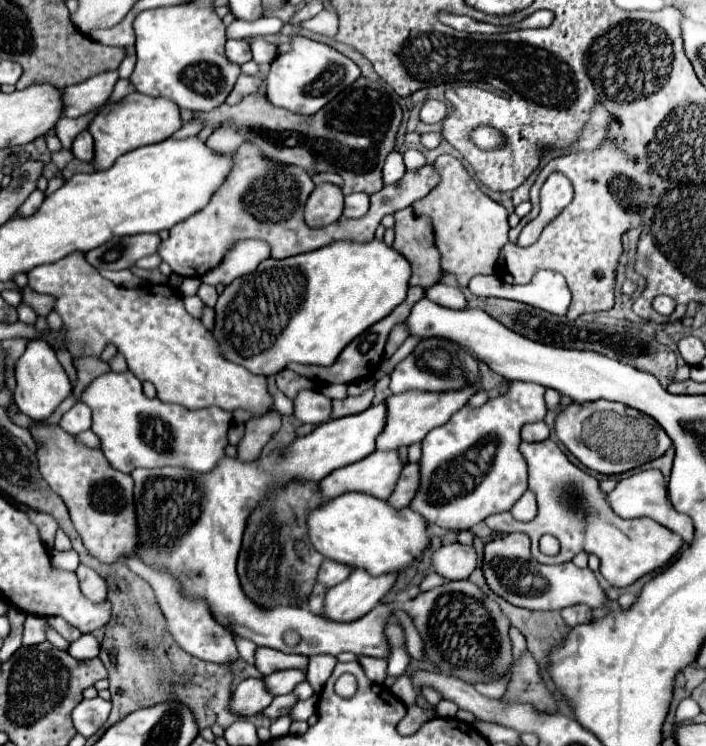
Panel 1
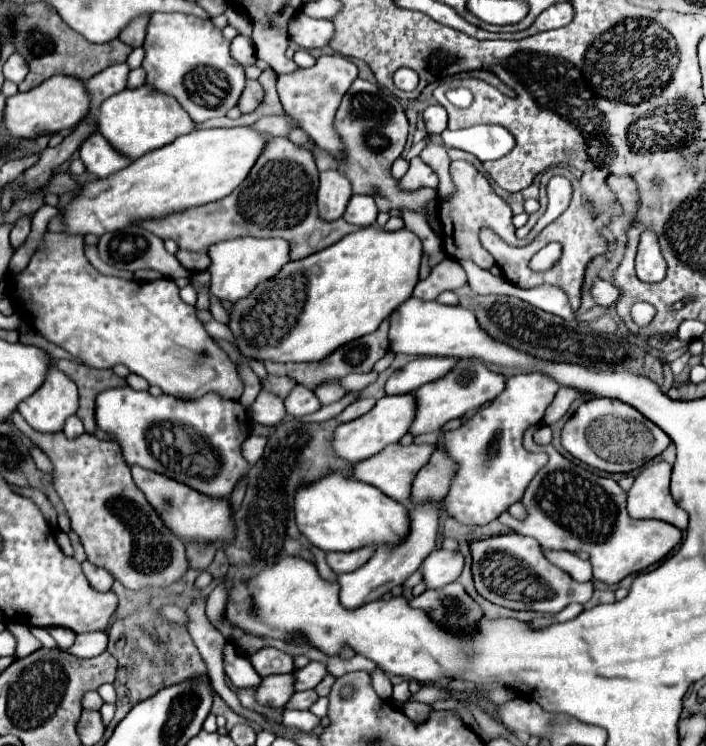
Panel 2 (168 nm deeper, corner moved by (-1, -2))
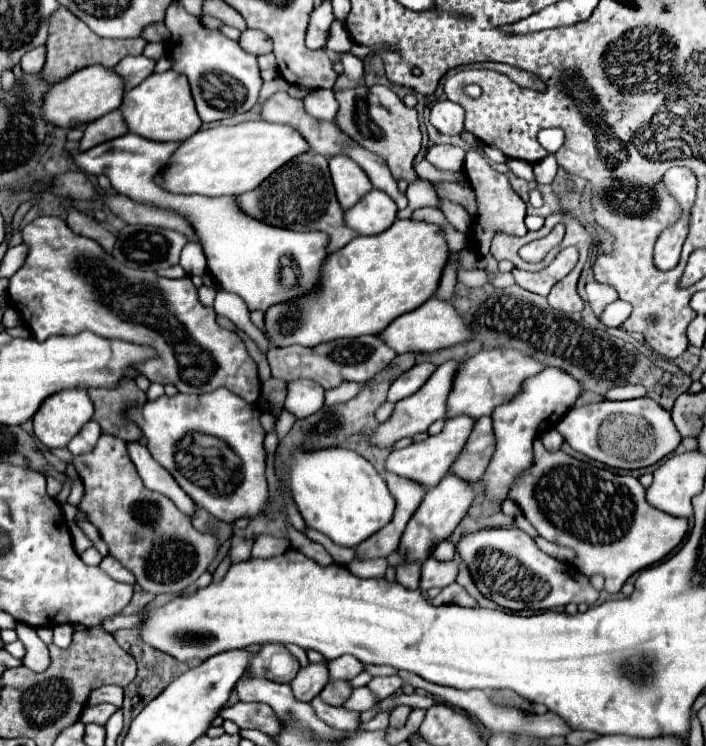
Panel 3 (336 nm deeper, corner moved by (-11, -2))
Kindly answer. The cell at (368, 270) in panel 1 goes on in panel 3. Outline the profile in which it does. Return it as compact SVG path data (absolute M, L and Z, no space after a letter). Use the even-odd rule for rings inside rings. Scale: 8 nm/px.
M397 219L383 233L359 235L343 249L327 255L319 283L311 291L265 311L265 335L273 347L315 347L343 337L379 335L393 319L423 305L437 291L447 259L449 247L439 227Z

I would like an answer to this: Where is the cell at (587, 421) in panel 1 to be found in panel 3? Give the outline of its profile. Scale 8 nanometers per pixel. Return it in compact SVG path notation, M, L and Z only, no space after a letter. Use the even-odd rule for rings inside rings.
M649 397L631 401L601 401L585 407L573 407L555 429L575 451L615 469L649 467L675 451L681 441L681 435L671 421L671 413Z

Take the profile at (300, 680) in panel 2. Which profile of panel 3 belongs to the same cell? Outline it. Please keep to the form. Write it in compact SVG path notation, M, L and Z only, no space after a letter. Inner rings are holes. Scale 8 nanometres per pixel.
M343 655L339 659L327 661L327 669L329 669L329 679L331 681L337 681L337 679L349 681L357 673L363 671L363 663L359 659L355 659L355 657L351 657L351 655Z

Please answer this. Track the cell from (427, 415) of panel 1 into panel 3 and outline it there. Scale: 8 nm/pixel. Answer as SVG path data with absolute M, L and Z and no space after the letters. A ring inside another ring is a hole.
M491 349L491 351L481 351L475 357L467 359L463 365L459 365L455 377L453 377L453 387L447 397L447 419L457 417L457 415L469 415L473 419L479 419L483 415L491 415L497 405L507 403L515 393L519 393L521 383L539 373L539 369L545 369L543 363L533 361L533 357L527 357L519 353L517 349Z

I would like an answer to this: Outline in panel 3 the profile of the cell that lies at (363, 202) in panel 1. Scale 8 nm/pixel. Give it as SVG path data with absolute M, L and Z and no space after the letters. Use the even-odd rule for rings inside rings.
M369 191L357 205L353 205L349 211L345 211L347 227L355 229L359 235L375 235L387 229L397 215L395 201L379 191Z

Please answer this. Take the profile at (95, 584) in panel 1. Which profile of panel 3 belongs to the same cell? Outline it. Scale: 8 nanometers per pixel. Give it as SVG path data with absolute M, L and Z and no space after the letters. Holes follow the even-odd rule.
M109 555L101 561L101 565L99 565L111 579L115 579L115 581L121 581L121 583L129 583L129 585L133 585L135 583L135 577L133 577L133 573L129 571L129 569L125 569L117 559L111 559Z

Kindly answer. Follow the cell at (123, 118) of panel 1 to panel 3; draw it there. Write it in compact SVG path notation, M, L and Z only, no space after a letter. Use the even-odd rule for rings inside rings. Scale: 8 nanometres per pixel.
M175 71L149 75L141 85L125 93L119 109L123 113L123 119L127 121L129 133L141 135L149 141L183 143L185 139L189 139L189 135L197 133L203 123L195 111L187 79Z

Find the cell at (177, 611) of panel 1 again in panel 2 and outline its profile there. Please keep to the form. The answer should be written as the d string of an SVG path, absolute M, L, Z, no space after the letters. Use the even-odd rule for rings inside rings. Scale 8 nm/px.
M229 641L227 647L225 647L225 671L227 671L227 677L231 679L231 683L237 687L237 689L257 689L261 685L261 677L257 675L257 671L253 669L253 665L249 663L247 657L243 655L237 655L237 647Z

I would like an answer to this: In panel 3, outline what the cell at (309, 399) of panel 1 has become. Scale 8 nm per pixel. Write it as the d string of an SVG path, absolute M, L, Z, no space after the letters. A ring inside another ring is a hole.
M299 379L289 383L285 409L291 411L297 419L303 419L319 411L323 407L323 399L325 399L323 387L319 387L315 381Z

